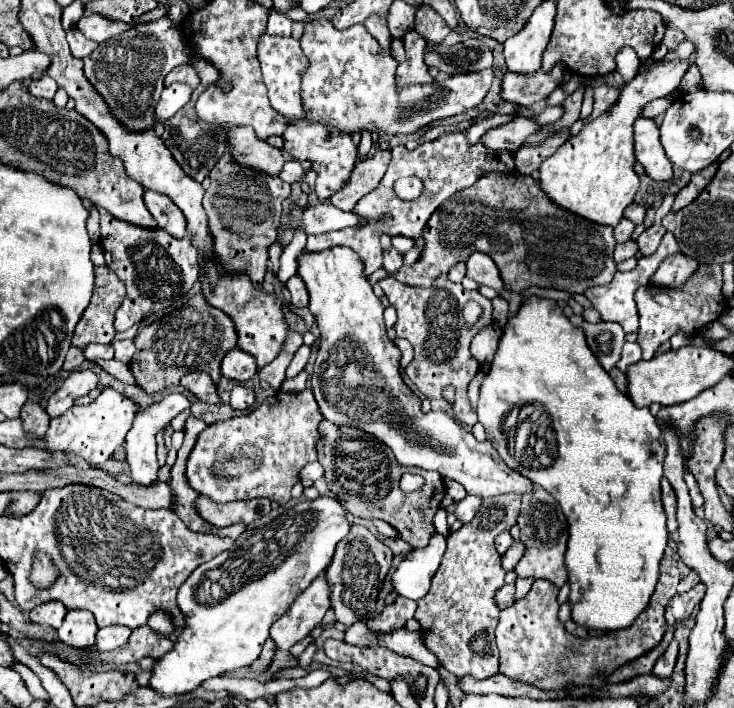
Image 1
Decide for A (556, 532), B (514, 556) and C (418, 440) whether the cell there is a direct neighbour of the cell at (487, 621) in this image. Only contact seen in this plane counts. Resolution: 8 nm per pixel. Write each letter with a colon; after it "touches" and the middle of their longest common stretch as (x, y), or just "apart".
A: touches (520, 509)
B: touches (502, 564)
C: touches (502, 494)

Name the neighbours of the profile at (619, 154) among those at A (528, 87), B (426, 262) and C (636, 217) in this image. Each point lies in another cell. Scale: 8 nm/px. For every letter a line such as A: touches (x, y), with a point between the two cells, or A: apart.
A: apart
B: touches (570, 210)
C: touches (626, 208)

